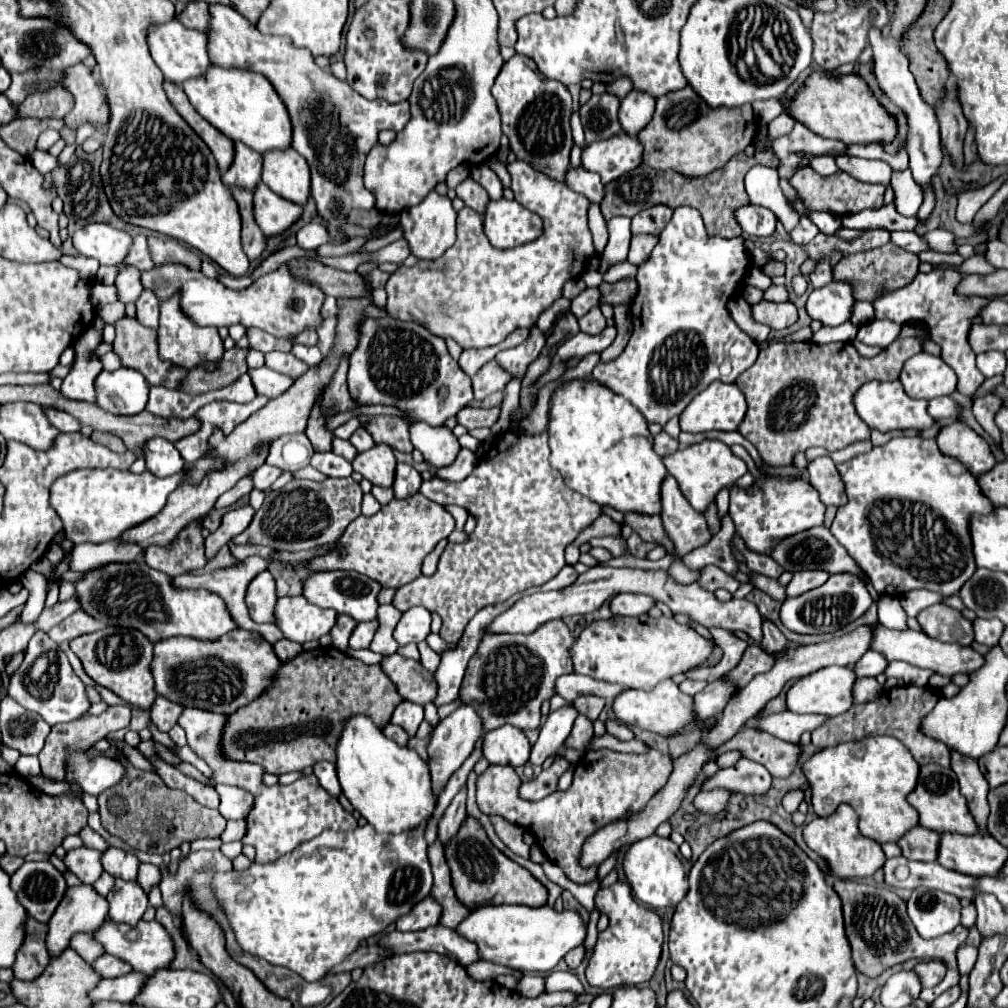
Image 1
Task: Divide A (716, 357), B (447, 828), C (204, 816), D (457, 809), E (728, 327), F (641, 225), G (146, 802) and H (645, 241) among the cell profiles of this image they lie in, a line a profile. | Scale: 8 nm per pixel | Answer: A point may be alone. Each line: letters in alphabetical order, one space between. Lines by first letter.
A E
B D
C G
F
H

